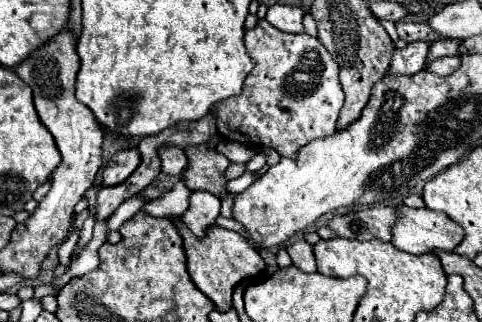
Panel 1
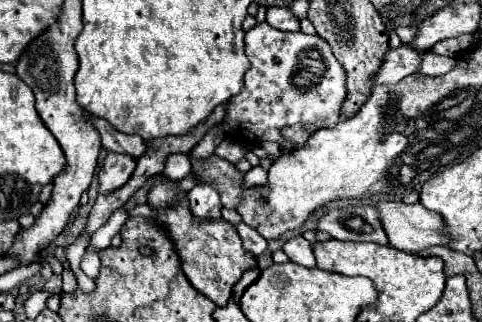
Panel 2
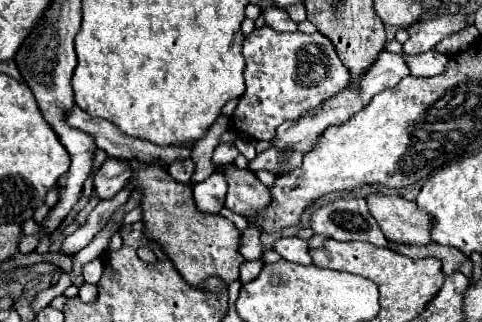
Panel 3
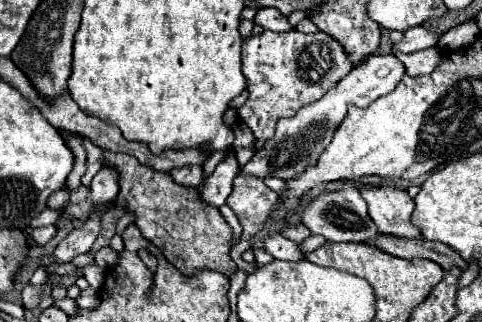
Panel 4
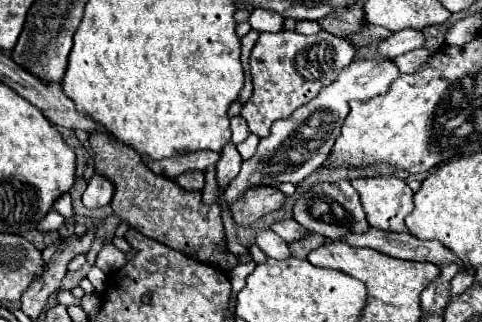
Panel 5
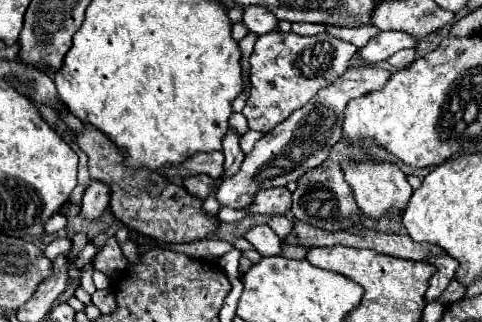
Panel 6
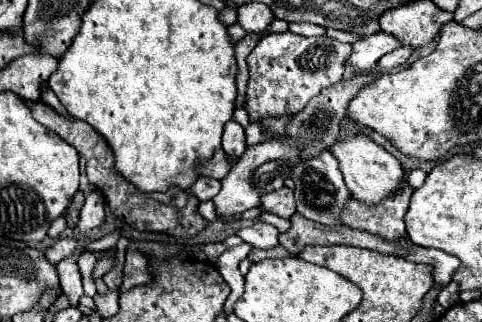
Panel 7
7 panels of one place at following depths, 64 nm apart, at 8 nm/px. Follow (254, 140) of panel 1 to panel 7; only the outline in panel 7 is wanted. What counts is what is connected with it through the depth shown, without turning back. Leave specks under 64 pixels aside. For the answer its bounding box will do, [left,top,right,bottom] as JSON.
[246,32,350,120]

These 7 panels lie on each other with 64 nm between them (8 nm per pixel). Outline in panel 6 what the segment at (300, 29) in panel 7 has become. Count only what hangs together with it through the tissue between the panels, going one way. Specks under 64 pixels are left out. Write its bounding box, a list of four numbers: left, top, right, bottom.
[292,24,326,36]

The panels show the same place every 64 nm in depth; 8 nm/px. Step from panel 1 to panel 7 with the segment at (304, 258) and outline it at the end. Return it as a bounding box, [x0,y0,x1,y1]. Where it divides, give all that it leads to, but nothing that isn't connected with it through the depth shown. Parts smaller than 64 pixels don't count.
[236,222,278,248]

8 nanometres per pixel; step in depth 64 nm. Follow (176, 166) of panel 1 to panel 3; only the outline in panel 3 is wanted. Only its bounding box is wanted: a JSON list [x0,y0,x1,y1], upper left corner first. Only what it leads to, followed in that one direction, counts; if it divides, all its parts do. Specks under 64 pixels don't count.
[168,160,196,184]

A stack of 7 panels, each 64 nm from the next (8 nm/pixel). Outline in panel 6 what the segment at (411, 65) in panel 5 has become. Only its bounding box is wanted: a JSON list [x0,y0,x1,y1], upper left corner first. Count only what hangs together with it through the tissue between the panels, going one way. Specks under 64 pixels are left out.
[386,48,416,68]

